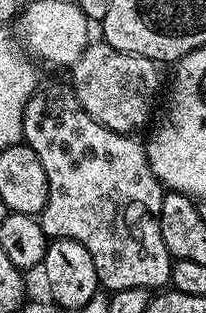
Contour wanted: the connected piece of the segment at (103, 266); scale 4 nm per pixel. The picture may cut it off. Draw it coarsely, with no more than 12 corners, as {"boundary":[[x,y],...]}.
{"boundary":[[66,82],[25,105],[48,240],[100,288],[163,289],[165,188],[146,146]]}

